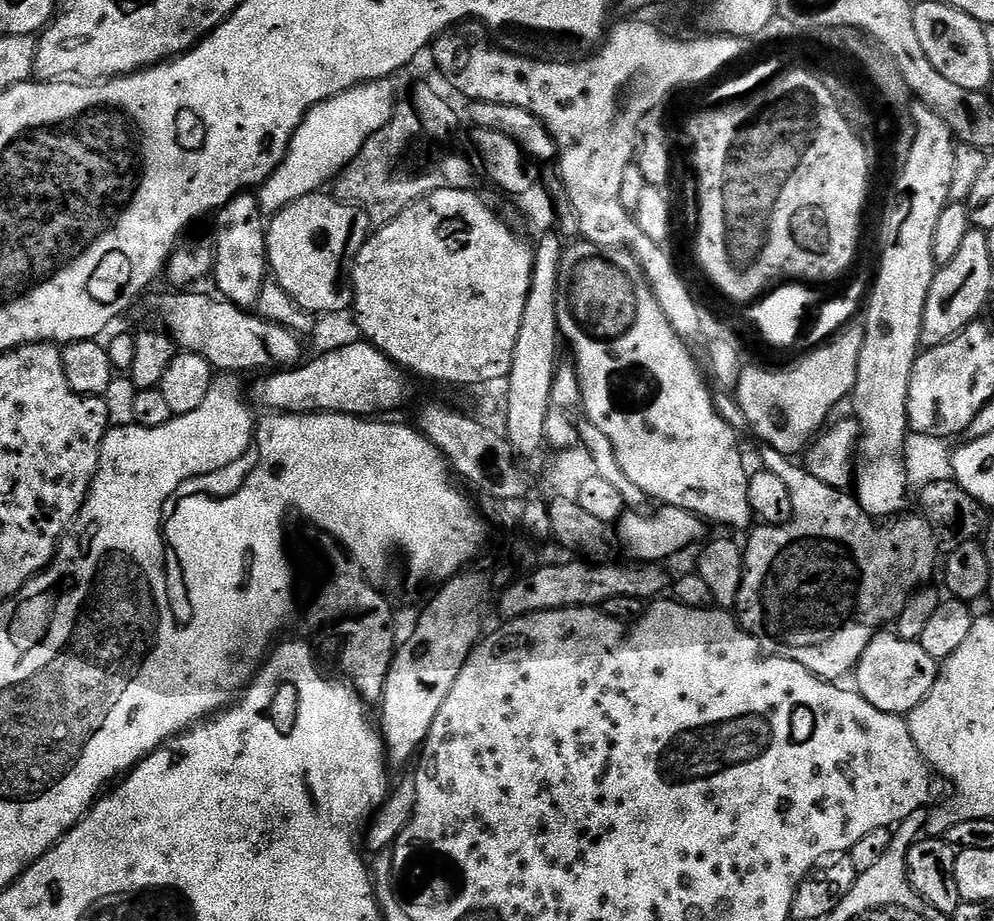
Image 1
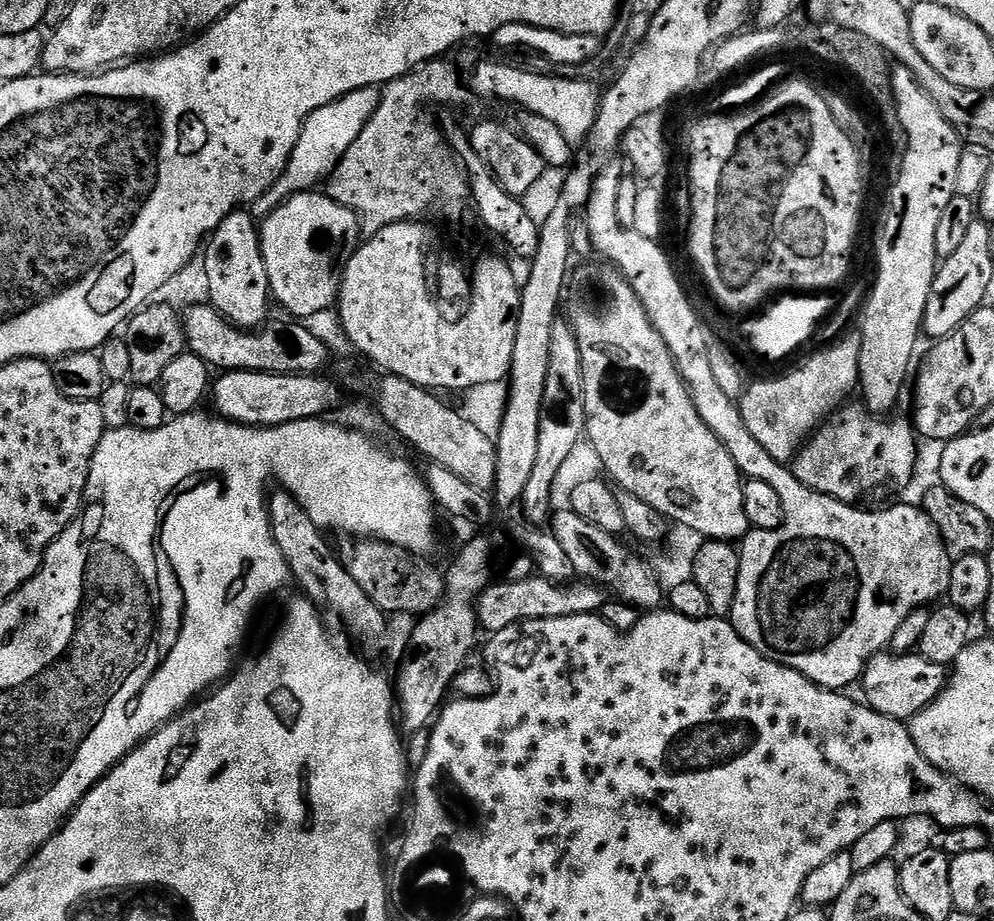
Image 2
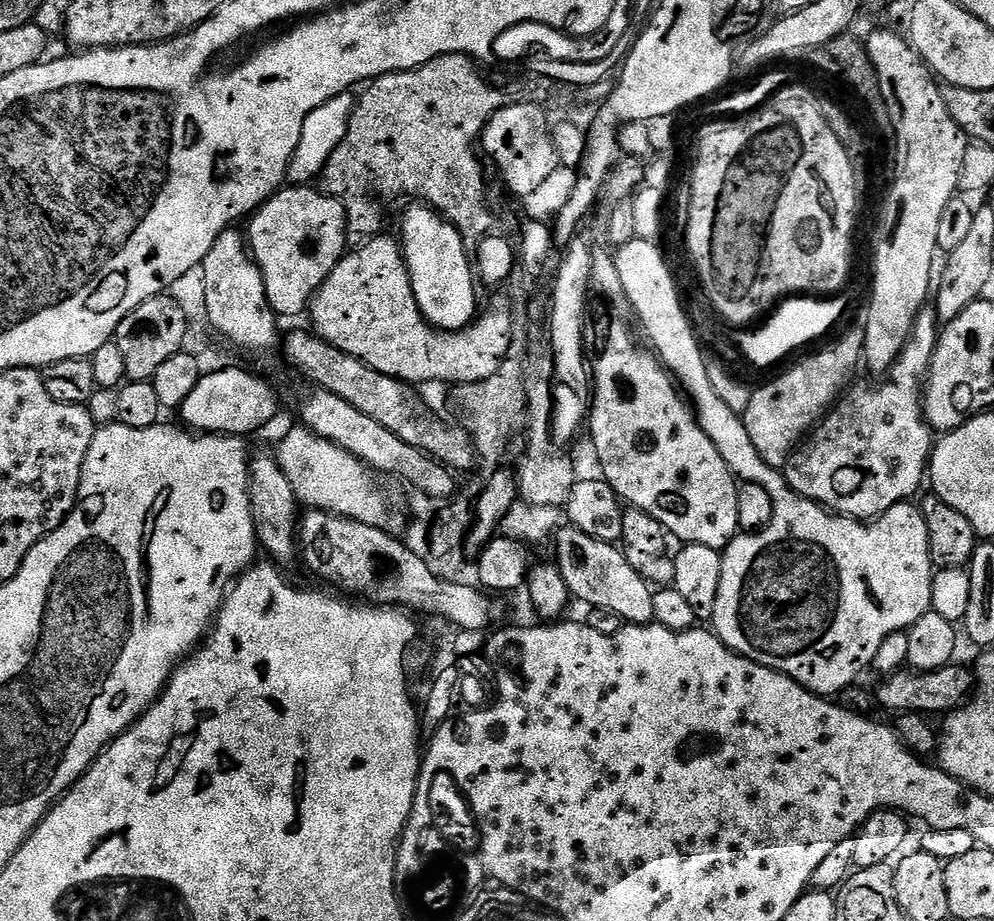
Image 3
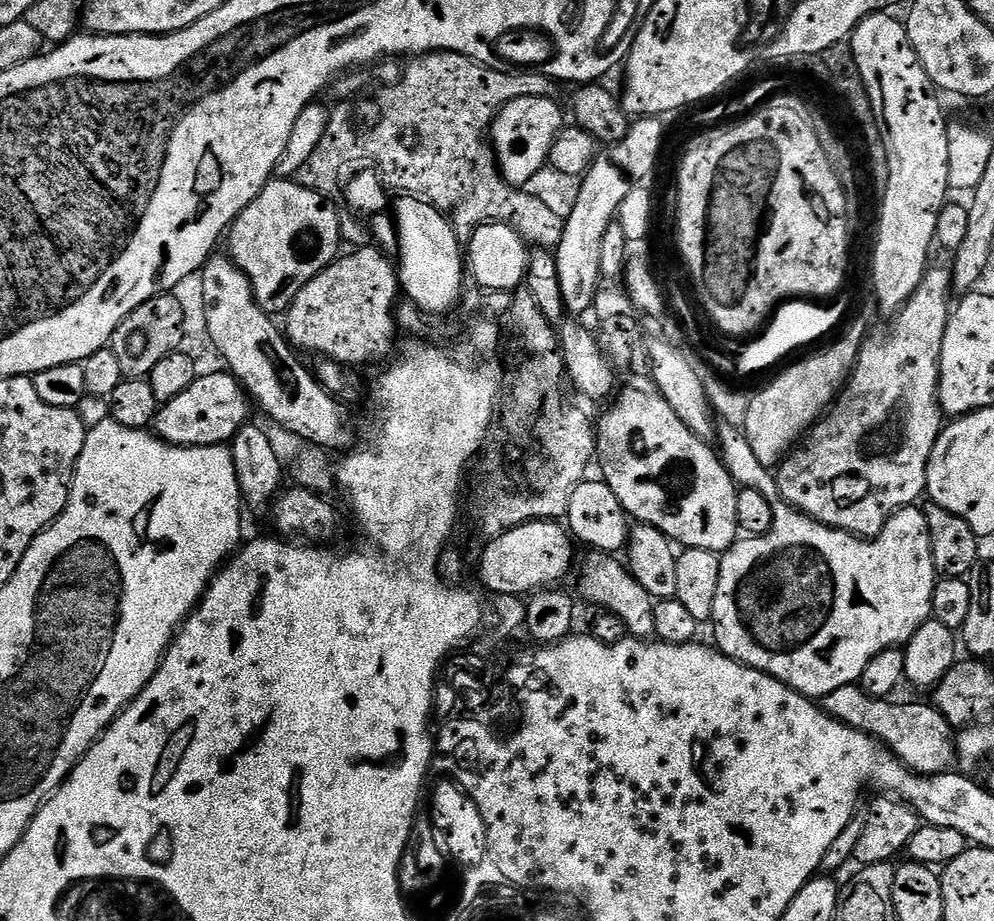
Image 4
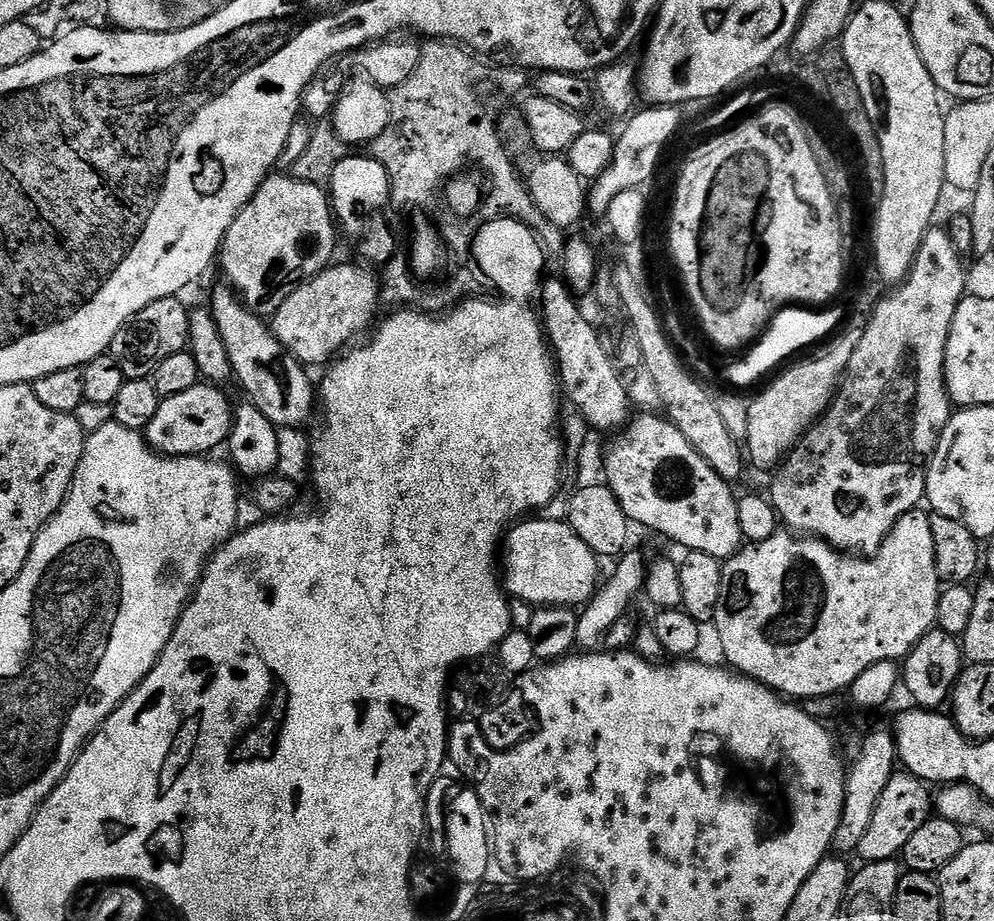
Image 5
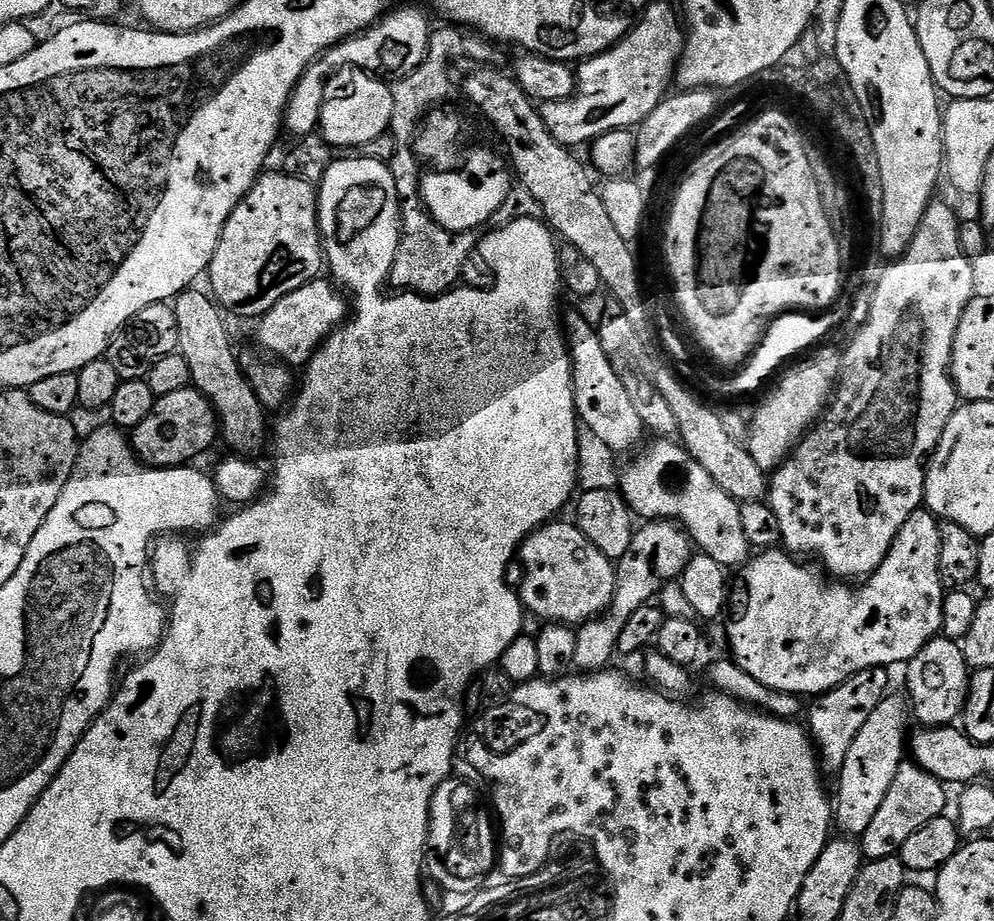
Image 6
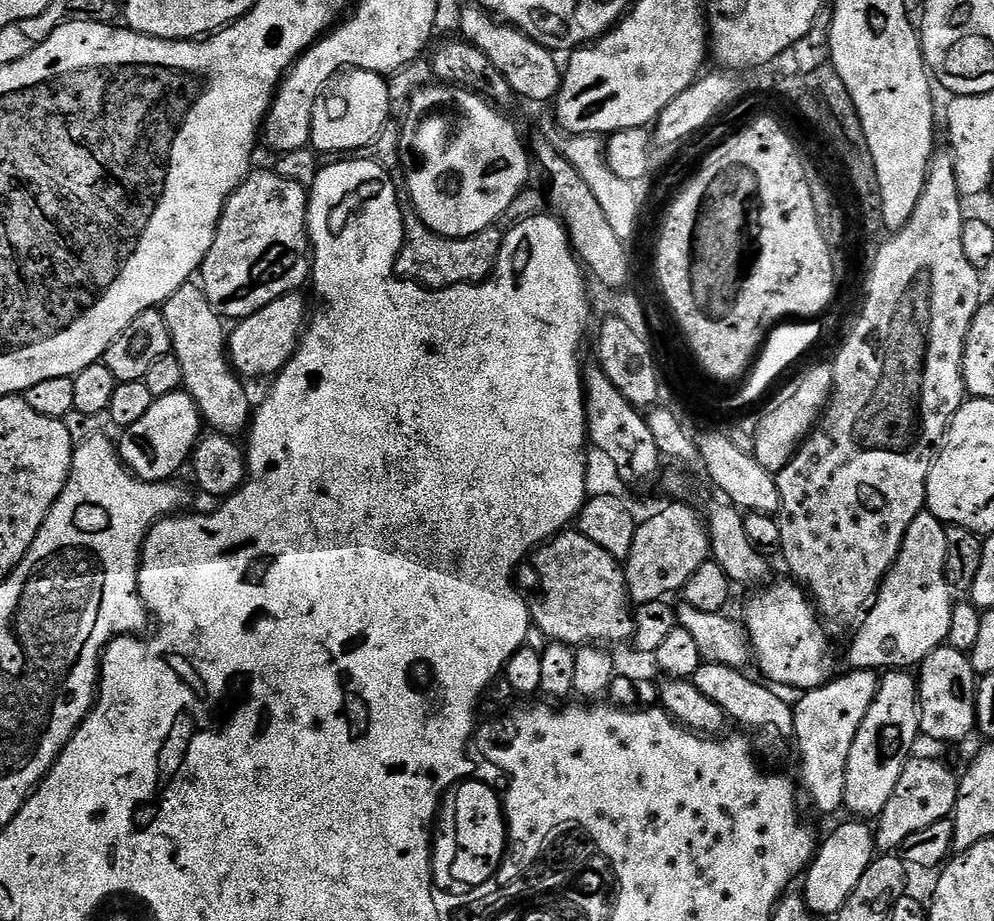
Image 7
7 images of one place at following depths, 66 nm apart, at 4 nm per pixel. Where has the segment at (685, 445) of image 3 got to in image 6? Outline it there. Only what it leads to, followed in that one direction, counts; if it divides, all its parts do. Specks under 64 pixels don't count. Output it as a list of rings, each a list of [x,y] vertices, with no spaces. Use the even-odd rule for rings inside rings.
[[[656,438],[652,440],[653,444],[641,447],[639,451],[631,457],[628,465],[622,468],[619,473],[618,491],[628,503],[637,517],[645,521],[671,520],[680,525],[688,534],[689,540],[703,555],[714,558],[725,570],[736,570],[748,563],[750,559],[750,549],[746,542],[746,533],[742,530],[742,514],[740,513],[740,504],[698,462],[694,462],[692,455],[684,449],[684,445],[672,438]]]

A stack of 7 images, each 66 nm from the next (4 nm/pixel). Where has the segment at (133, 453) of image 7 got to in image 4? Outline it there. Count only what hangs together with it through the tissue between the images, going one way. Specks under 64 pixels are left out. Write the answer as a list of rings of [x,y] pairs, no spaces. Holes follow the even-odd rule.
[[[221,370],[212,372],[209,376],[200,374],[190,386],[190,390],[182,390],[178,398],[157,411],[154,432],[167,444],[177,444],[183,448],[227,445],[240,433],[240,429],[249,423],[248,404],[250,408],[248,393],[231,372]]]

